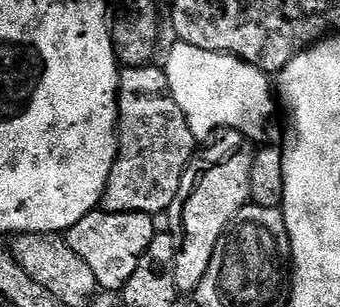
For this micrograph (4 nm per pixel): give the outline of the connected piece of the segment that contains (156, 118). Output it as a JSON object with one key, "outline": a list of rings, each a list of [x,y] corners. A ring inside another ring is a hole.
{"outline":[[[156,65],[120,71],[117,83],[117,159],[113,161],[101,206],[107,214],[157,214],[170,209],[181,190],[195,139],[169,91],[164,69]]]}

